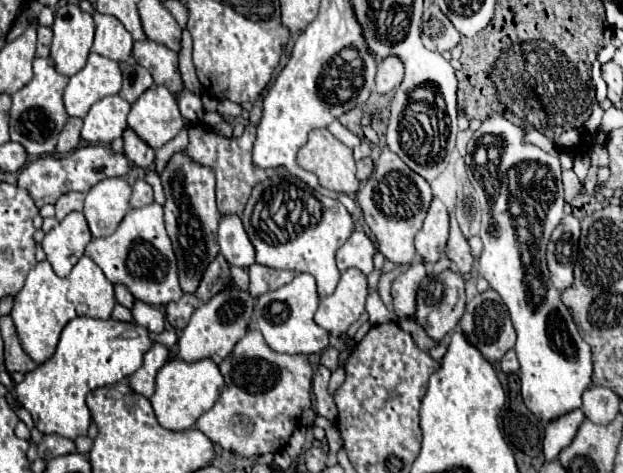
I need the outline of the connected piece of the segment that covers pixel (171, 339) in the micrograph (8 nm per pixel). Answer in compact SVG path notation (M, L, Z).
M165 330L163 334L155 334L150 332L150 337L153 341L161 342L161 344L165 344L167 348L175 348L175 344L177 344L177 334L173 332L173 330Z

